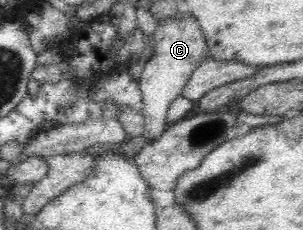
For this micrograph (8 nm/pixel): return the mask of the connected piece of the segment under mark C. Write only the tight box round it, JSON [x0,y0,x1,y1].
[139,17,210,140]

